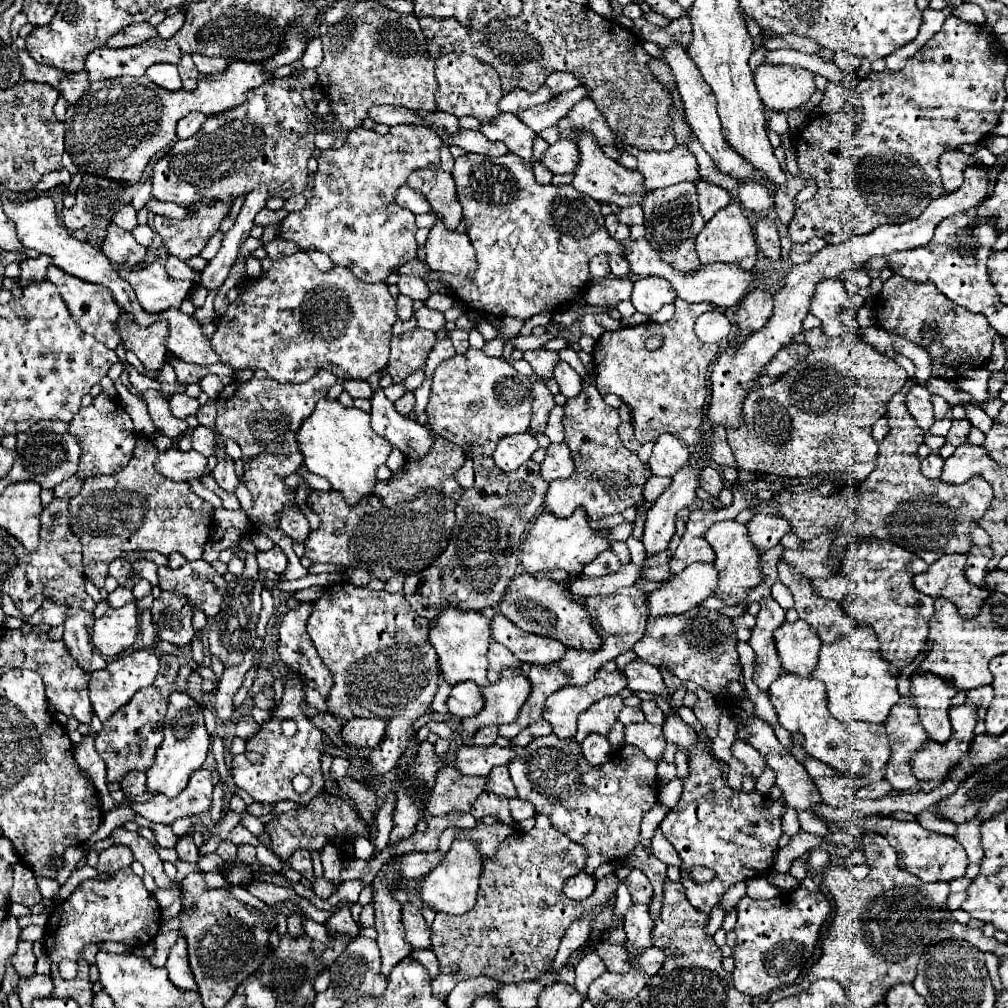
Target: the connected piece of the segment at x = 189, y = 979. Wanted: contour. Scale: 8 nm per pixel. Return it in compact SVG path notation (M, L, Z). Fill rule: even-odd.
M180 934L176 944L170 950L168 962L166 962L166 970L170 974L170 980L184 990L196 990L196 982L188 964L188 952L186 952L186 938Z

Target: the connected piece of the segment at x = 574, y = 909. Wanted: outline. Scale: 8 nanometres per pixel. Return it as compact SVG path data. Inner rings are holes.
M542 814L536 816L536 826L530 832L516 832L510 838L506 838L502 846L498 846L494 858L486 858L482 864L478 900L474 910L462 916L436 914L436 920L430 928L430 938L432 938L430 950L436 954L438 964L442 966L442 974L438 974L438 978L432 980L432 994L440 1000L446 1000L452 988L460 980L474 978L474 976L488 976L498 982L532 982L538 980L544 972L548 972L568 926L574 920L582 918L584 914L594 912L596 906L614 898L614 892L618 888L616 876L610 874L598 880L596 892L590 898L582 902L566 898L562 886L568 874L578 874L584 868L584 864L586 864L584 848L574 844L556 828L552 828L550 818ZM454 966L460 968L456 976L454 976Z

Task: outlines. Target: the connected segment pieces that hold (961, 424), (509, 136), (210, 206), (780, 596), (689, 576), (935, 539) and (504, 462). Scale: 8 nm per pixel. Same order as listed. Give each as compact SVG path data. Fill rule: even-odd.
M964 418L964 420L952 420L950 432L946 434L946 442L944 442L944 446L938 450L938 454L940 454L942 458L948 458L948 456L956 450L956 446L960 446L962 442L966 442L966 436L968 436L970 428L972 428L972 424L970 424L966 418Z
M500 112L498 118L490 122L482 122L478 128L488 140L504 142L512 154L520 156L522 160L532 160L532 146L536 140L536 132L530 130L516 114Z
M196 202L190 206L190 216L184 220L174 220L174 218L166 218L166 216L154 216L154 230L160 234L164 248L168 250L168 254L180 258L180 260L188 260L192 256L198 256L200 250L206 246L206 242L218 232L220 224L232 210L234 202Z
M776 582L776 584L772 586L772 598L774 598L784 610L794 608L794 598L792 598L790 590L788 590L782 582Z
M690 564L686 570L672 576L662 588L656 588L646 596L648 614L682 614L702 604L714 592L716 584L718 572L712 564Z
M916 426L906 428L890 428L890 432L880 442L878 450L878 466L876 470L860 484L858 494L852 494L848 498L848 504L844 506L844 496L822 496L816 488L808 488L804 492L792 492L792 490L780 490L772 496L768 502L770 506L776 506L778 514L790 522L790 532L796 534L800 540L810 540L818 534L834 534L834 542L830 548L830 566L840 566L844 558L846 546L862 538L880 538L894 542L902 546L904 550L910 550L912 554L918 554L926 564L936 562L944 554L956 554L970 548L970 530L978 526L978 520L984 516L986 508L992 502L992 486L984 482L982 478L972 478L966 484L952 486L940 480L928 480L920 472L920 458L914 454L916 448L922 444L924 432Z
M514 434L506 436L498 442L494 452L494 462L502 472L514 472L524 462L530 460L530 456L538 450L538 442L532 434Z

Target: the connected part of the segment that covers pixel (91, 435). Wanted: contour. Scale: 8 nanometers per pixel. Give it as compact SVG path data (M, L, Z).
M104 392L92 400L92 406L80 408L78 416L74 416L74 420L68 424L68 430L70 434L74 434L74 438L78 438L78 444L82 446L82 458L76 472L78 478L88 478L96 474L116 474L130 462L132 450L139 438L130 416L122 408L116 408L116 402Z

